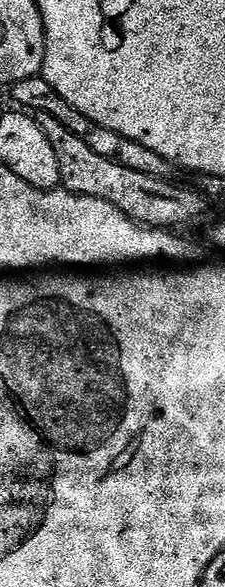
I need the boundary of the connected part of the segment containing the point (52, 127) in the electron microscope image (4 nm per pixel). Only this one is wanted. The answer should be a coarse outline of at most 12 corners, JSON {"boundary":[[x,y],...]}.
{"boundary":[[51,114],[37,119],[71,194],[108,200],[151,228],[194,222],[207,199],[92,152]]}

